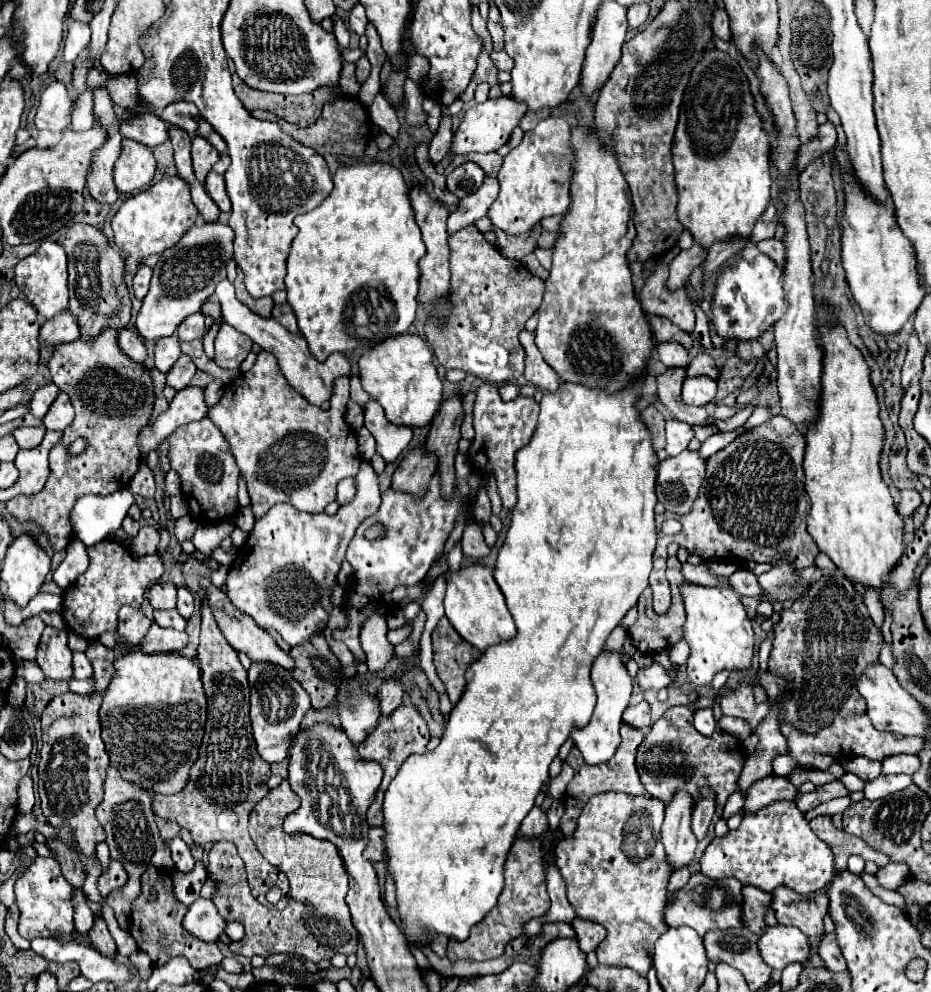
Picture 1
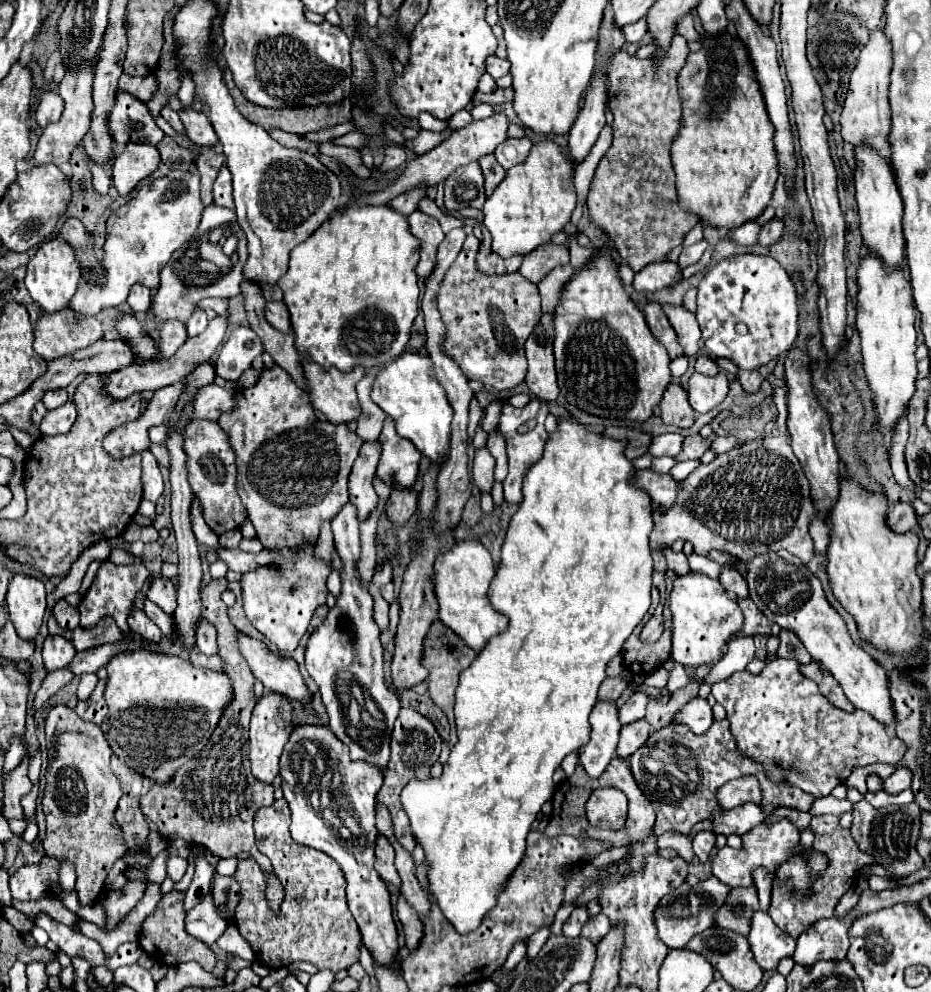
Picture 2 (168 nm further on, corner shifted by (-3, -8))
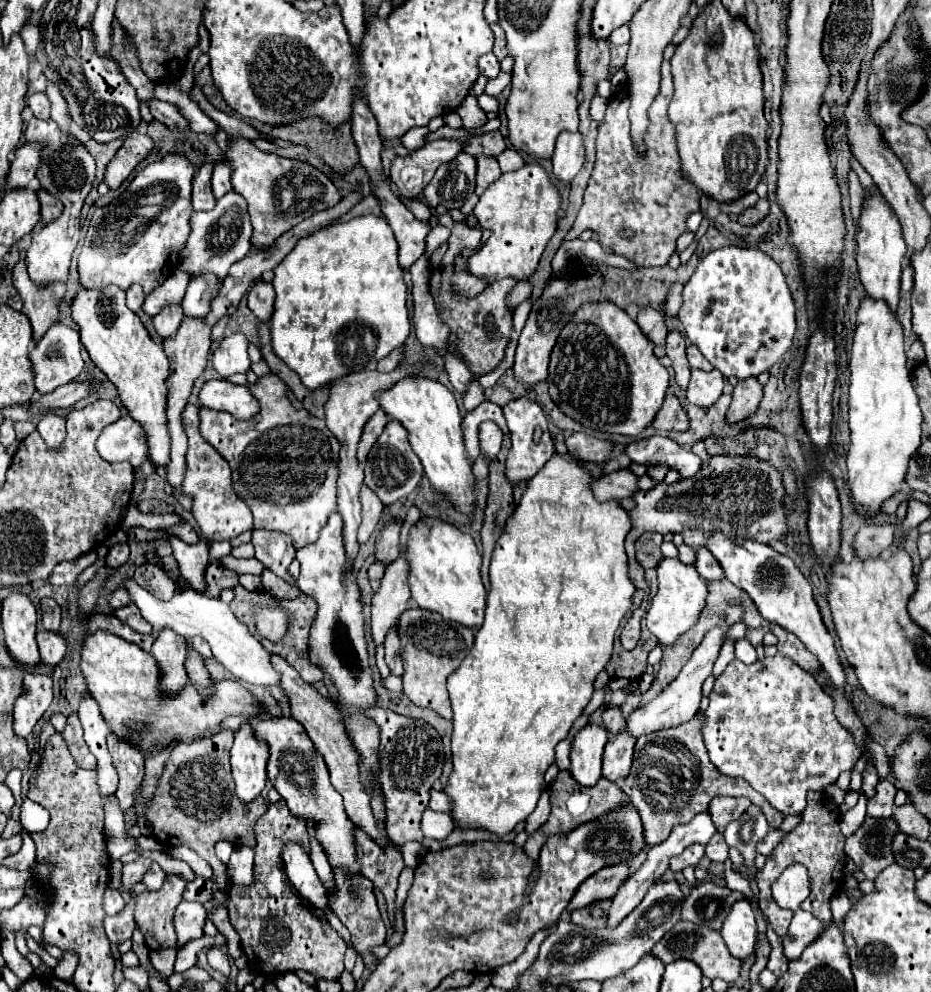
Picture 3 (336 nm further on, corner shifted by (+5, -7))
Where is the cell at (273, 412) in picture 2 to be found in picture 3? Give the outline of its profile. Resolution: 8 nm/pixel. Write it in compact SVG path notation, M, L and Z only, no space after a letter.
M264 375L258 379L258 383L248 385L248 389L260 403L260 411L254 417L238 421L222 411L200 409L200 433L222 457L228 459L234 491L250 507L254 515L254 529L288 533L292 537L294 549L306 547L318 539L328 515L336 511L340 441L334 439L334 433L328 431L322 419L310 415L306 409L294 409L286 397L288 385L276 375Z

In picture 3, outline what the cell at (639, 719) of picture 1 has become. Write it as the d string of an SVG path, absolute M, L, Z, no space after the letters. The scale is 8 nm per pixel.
M620 731L616 733L604 747L604 761L602 761L602 775L610 781L624 779L626 773L630 773L632 765L632 753L634 753L634 743L636 739Z

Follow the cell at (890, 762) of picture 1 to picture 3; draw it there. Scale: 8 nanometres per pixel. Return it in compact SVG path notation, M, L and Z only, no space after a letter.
M884 779L876 785L876 795L868 801L870 817L890 817L894 813L894 795L896 787L892 781Z

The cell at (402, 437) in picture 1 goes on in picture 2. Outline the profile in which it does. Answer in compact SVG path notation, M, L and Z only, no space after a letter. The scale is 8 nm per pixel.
M388 416L380 434L382 456L376 476L392 490L412 490L418 478L418 466L422 454L414 450L414 444L396 434L394 420Z

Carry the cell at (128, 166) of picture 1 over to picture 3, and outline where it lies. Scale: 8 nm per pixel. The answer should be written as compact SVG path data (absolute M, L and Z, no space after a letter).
M134 131L126 141L124 145L118 149L118 153L114 155L114 159L108 163L106 167L106 175L104 175L104 181L106 185L114 191L118 189L126 179L128 175L134 171L134 167L146 159L146 155L152 151L154 147L154 141L146 135L146 133L138 133Z

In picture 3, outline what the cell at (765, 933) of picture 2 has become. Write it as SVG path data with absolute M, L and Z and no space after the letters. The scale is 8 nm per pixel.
M748 899L736 901L730 917L726 917L726 925L720 929L722 939L726 941L730 953L738 959L746 959L756 951L756 915Z

